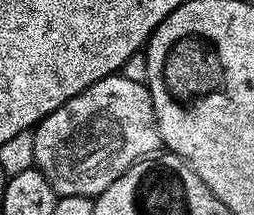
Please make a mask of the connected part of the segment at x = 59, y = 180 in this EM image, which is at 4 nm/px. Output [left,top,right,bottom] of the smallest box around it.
[32,72,162,198]

